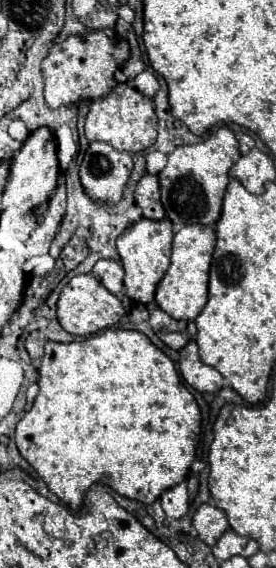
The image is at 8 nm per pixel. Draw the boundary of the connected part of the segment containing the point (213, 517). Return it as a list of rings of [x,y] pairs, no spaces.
[[[203,503],[199,505],[199,509],[193,513],[193,527],[199,533],[199,539],[207,545],[215,545],[221,535],[227,531],[227,517],[221,509],[217,509],[215,505]]]

